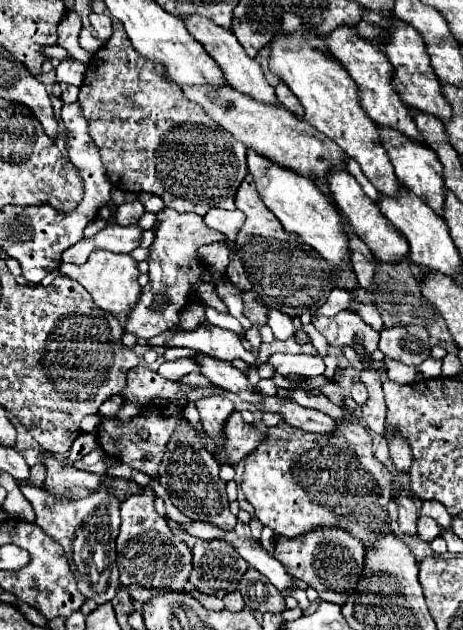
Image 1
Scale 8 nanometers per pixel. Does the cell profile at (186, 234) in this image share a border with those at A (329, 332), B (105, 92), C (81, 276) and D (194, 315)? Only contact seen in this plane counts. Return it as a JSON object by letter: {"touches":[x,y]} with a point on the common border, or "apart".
{"A":"apart","B":{"touches":[184,211]},"C":{"touches":[136,303]},"D":{"touches":[181,311]}}

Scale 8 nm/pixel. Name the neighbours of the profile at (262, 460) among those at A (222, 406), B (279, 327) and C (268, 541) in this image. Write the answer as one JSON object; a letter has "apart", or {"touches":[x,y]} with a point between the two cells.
{"A":"apart","B":"apart","C":{"touches":[271,530]}}

